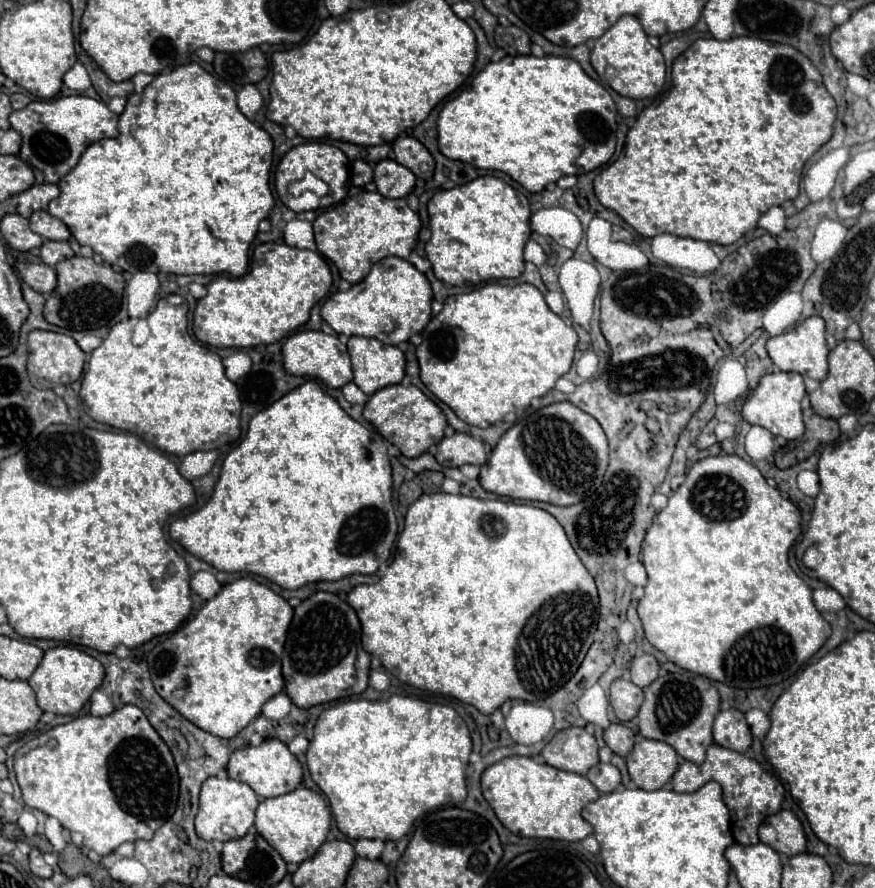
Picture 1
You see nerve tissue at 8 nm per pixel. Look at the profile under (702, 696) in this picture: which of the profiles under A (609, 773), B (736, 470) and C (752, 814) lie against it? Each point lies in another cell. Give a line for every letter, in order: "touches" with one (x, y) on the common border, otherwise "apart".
A: apart
B: touches (699, 675)
C: touches (704, 758)

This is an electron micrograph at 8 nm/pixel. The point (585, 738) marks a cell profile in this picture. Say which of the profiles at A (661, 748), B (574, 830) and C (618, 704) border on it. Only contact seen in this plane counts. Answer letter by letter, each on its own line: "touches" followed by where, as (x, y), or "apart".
A: apart
B: touches (560, 769)
C: apart

